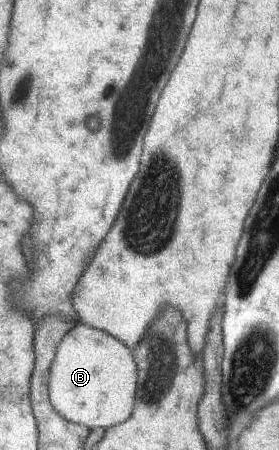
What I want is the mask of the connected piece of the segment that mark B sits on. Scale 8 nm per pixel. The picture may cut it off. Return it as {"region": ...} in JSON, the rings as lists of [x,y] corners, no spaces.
{"region":[[[83,322],[64,338],[52,368],[51,395],[65,418],[91,430],[125,424],[136,412],[139,389],[140,366],[135,351],[121,339]]]}

